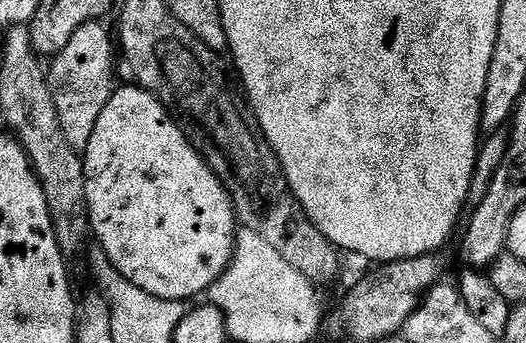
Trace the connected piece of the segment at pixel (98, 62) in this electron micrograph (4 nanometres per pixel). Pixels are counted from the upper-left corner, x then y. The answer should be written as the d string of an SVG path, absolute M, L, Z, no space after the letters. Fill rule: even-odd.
M101 21L85 22L80 28L76 28L76 32L72 36L72 40L68 40L68 44L64 48L64 52L60 52L48 66L48 81L50 83L50 92L52 100L56 106L56 116L60 120L60 132L64 132L64 140L68 140L68 144L74 150L79 152L85 151L88 140L92 140L92 131L96 129L96 120L100 120L100 112L104 112L104 108L108 104L108 100L116 89L114 83L114 54L116 58L116 48L110 44L112 42L112 34L102 27Z

